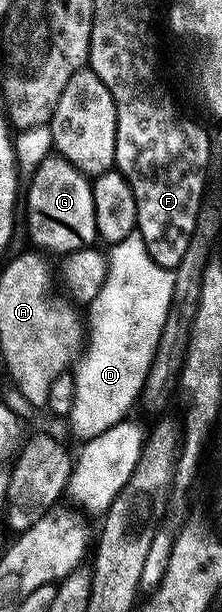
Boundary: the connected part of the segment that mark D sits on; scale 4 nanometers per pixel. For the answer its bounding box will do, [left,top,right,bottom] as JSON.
[70,233,175,441]

